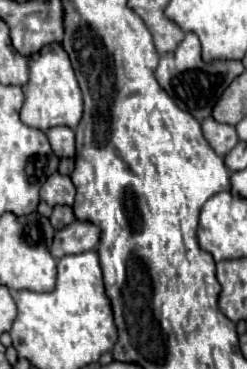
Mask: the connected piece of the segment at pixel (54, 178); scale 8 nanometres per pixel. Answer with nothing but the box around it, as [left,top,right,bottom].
[40,173,74,207]

